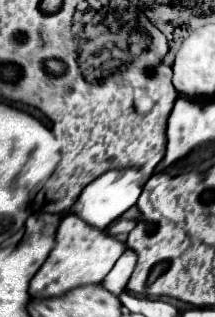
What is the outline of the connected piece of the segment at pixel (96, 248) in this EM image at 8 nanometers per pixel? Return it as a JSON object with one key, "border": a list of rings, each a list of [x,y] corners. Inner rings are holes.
{"border":[[[67,214],[59,222],[55,238],[57,238],[55,248],[51,250],[49,258],[31,280],[31,288],[29,288],[31,298],[57,298],[57,296],[67,294],[73,288],[99,284],[109,274],[119,254],[125,250],[125,242],[119,242],[117,238],[87,226],[75,214]]]}

